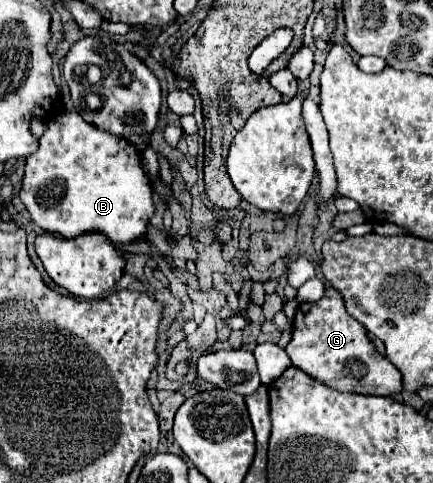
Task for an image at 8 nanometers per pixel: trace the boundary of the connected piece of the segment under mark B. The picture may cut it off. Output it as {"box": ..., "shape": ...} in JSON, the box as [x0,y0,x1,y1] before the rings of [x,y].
{"box":[21,110,153,246],"shape":[[[61,110],[49,118],[49,128],[39,140],[39,150],[27,158],[21,200],[31,214],[31,220],[45,232],[65,238],[75,238],[85,232],[103,232],[119,246],[143,238],[147,222],[153,216],[151,180],[141,168],[139,152],[125,138],[107,134],[85,122],[79,112],[67,110]]]}

